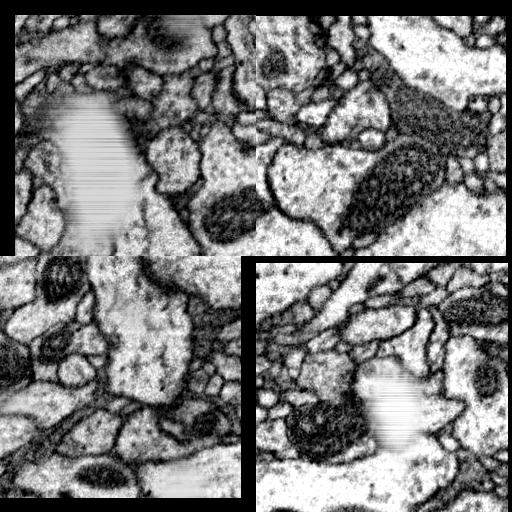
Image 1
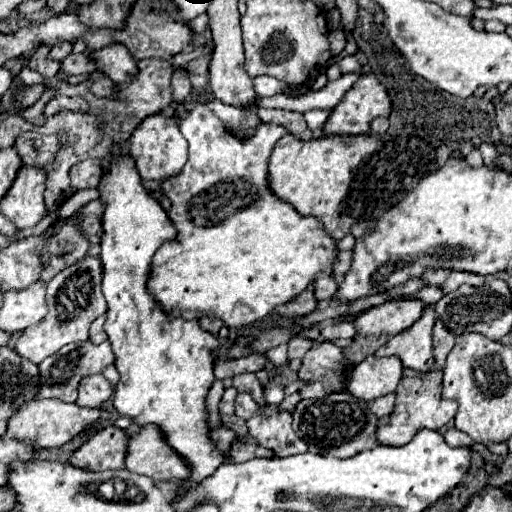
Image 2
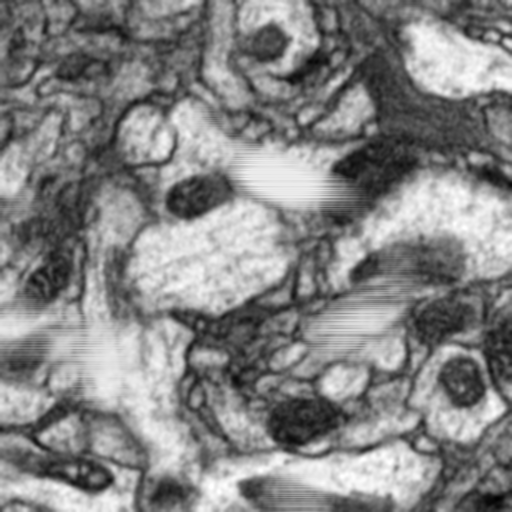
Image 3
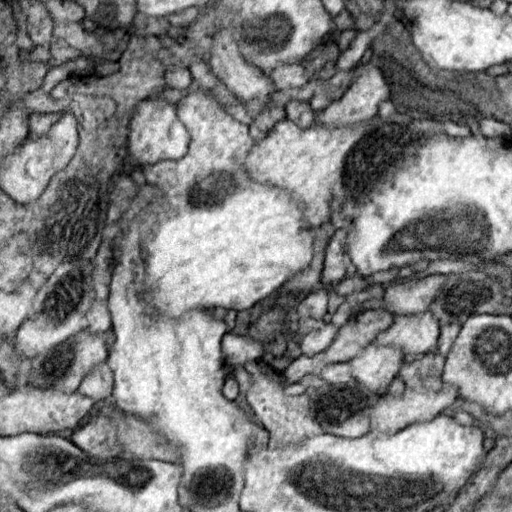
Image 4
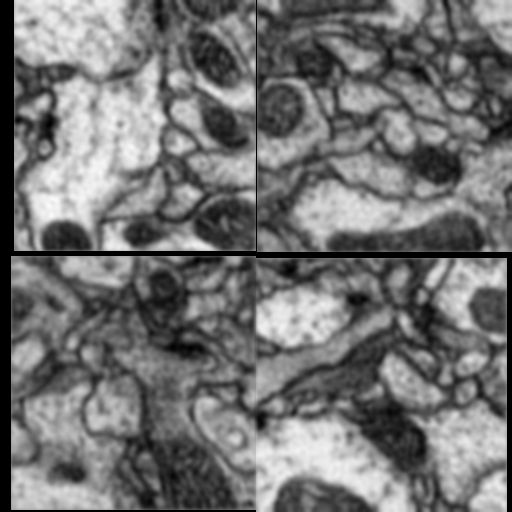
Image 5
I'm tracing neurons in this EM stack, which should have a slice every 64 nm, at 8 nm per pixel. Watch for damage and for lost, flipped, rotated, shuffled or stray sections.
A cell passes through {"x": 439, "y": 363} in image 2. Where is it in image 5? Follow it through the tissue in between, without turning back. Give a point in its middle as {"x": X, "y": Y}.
{"x": 326, "y": 97}

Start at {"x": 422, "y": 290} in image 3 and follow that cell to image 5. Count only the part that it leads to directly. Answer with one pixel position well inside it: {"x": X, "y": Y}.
{"x": 343, "y": 29}

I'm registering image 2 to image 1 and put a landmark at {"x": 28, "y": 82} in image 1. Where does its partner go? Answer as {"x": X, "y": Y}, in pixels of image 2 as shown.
{"x": 13, "y": 67}

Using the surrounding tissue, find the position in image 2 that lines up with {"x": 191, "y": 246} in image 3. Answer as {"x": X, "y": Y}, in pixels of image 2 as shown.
{"x": 210, "y": 257}

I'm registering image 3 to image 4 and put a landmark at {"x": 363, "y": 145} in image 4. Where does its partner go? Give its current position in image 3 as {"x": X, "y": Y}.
{"x": 346, "y": 165}

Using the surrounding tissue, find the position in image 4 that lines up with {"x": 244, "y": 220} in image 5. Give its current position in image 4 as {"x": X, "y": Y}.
{"x": 31, "y": 464}

